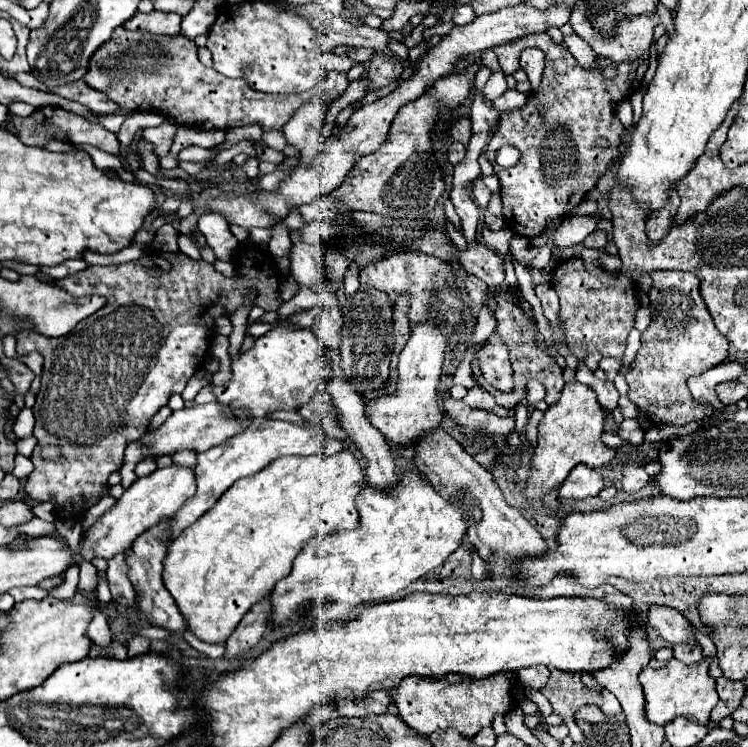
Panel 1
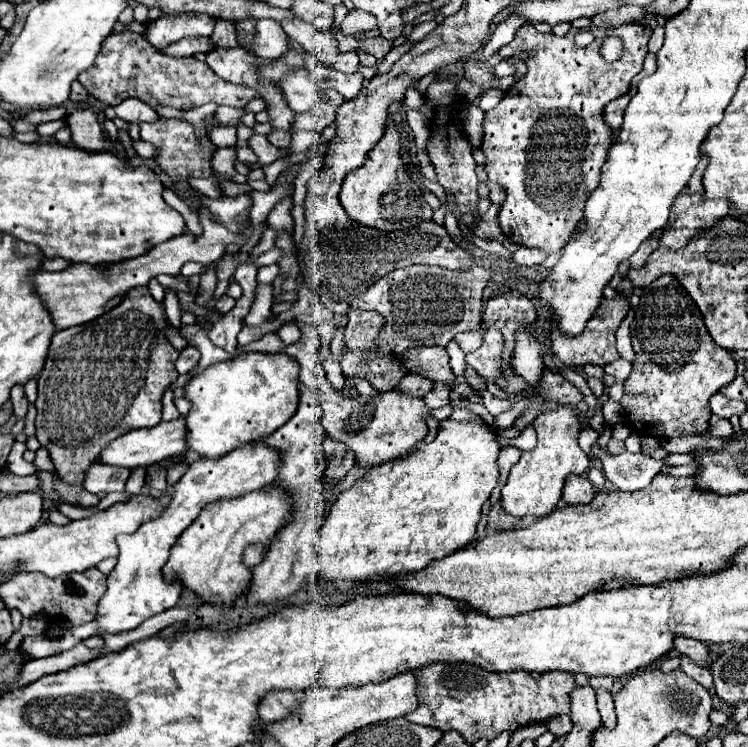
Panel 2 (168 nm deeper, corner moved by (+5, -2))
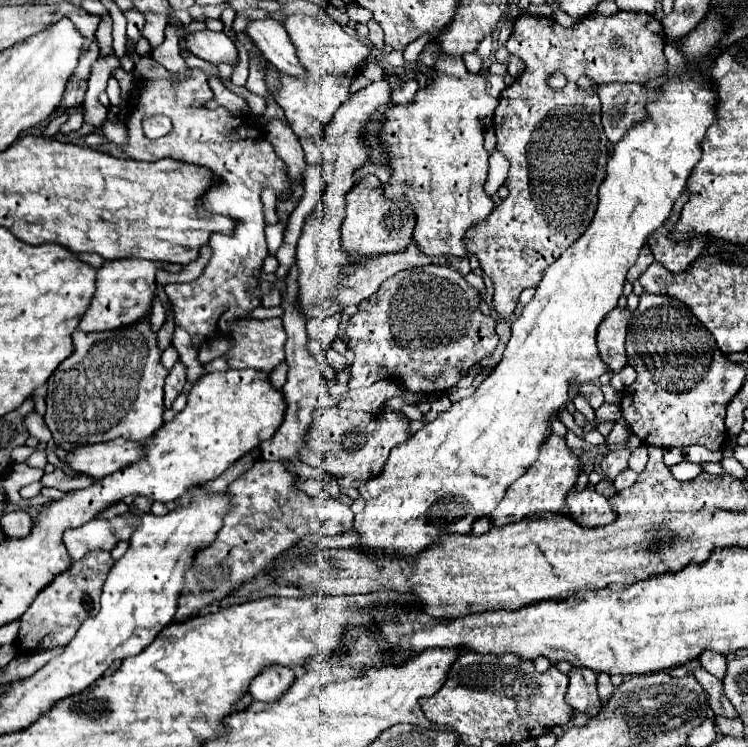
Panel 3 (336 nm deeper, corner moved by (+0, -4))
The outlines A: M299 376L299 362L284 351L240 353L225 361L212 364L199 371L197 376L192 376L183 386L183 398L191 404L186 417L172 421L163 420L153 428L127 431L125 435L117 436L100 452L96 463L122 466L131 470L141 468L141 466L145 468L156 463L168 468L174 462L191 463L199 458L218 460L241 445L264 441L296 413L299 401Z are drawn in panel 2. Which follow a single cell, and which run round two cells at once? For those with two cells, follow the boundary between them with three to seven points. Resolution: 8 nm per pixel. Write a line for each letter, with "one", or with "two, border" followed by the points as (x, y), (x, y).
A: two, border (185, 417), (186, 445), (180, 453), (175, 453), (156, 462)

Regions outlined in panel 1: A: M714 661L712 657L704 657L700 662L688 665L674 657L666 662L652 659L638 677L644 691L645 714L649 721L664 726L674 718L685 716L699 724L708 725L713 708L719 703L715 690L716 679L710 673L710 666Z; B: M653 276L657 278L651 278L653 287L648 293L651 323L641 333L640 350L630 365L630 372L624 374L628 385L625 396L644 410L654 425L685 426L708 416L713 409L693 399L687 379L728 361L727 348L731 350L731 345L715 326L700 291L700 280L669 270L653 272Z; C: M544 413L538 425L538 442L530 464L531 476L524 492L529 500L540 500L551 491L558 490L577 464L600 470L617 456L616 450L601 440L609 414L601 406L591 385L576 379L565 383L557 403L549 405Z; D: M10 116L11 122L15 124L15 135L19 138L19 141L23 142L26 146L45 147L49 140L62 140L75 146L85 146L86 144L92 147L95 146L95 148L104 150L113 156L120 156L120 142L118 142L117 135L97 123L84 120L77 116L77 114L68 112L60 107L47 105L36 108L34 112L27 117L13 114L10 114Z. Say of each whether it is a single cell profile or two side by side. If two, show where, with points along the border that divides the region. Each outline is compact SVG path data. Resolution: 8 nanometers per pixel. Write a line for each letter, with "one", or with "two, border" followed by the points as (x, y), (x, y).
A: one
B: one
C: one
D: one

